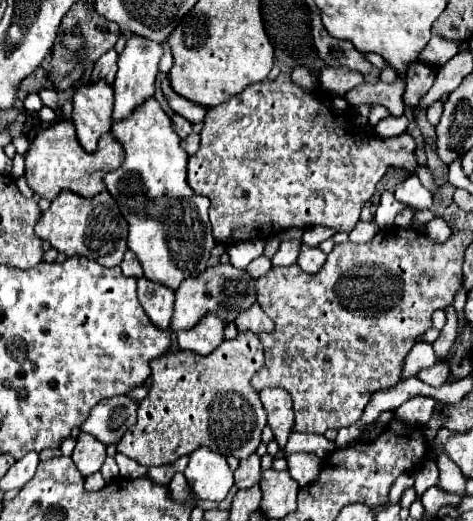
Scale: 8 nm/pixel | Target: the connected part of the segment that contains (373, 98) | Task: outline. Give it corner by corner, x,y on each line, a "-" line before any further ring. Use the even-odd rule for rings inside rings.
398,78
394,84
362,82
350,92
346,92
344,98
348,104
354,104
354,106
356,104
382,104
390,110
392,116
402,116
404,114
402,94
404,94
404,80

